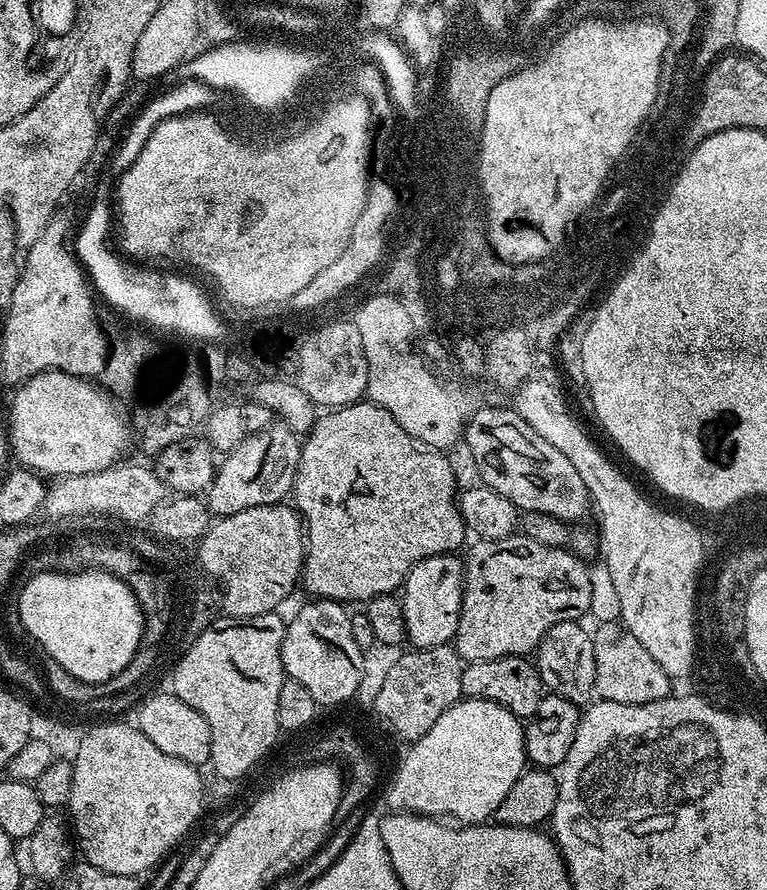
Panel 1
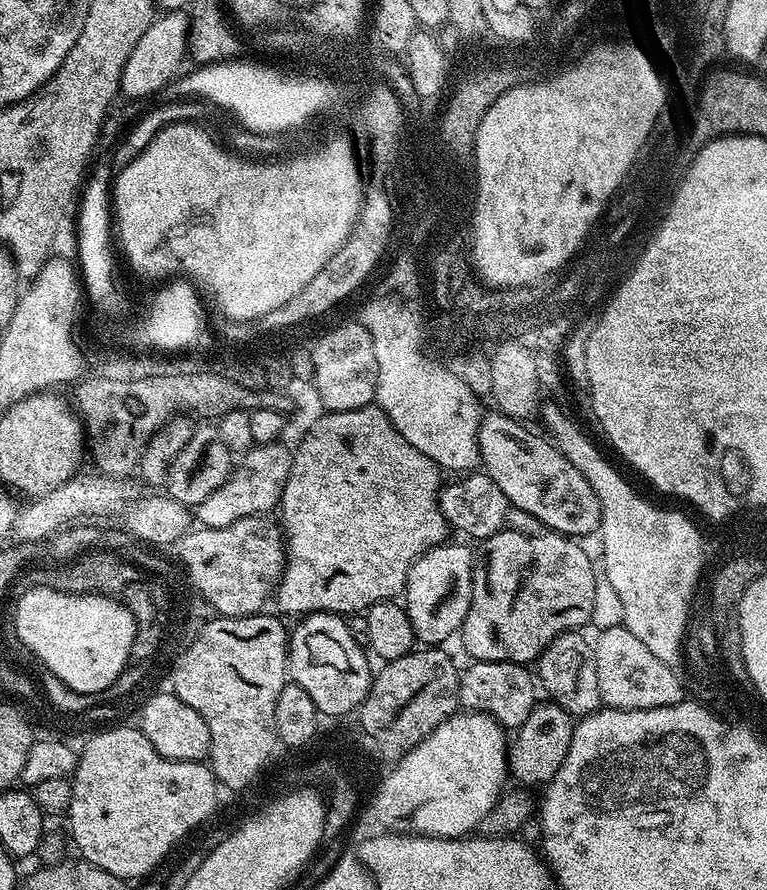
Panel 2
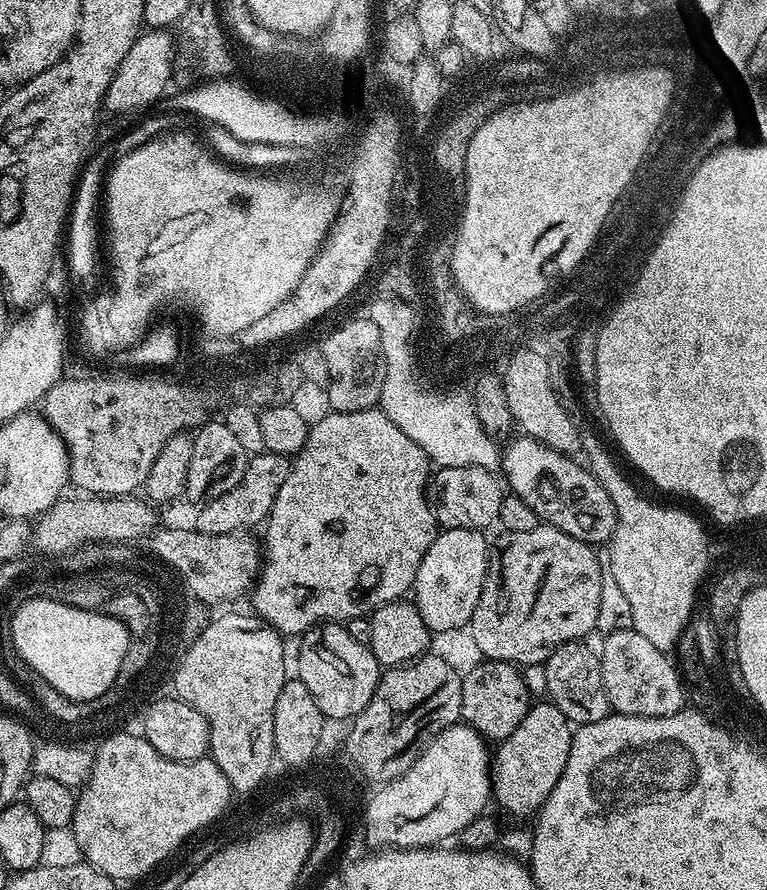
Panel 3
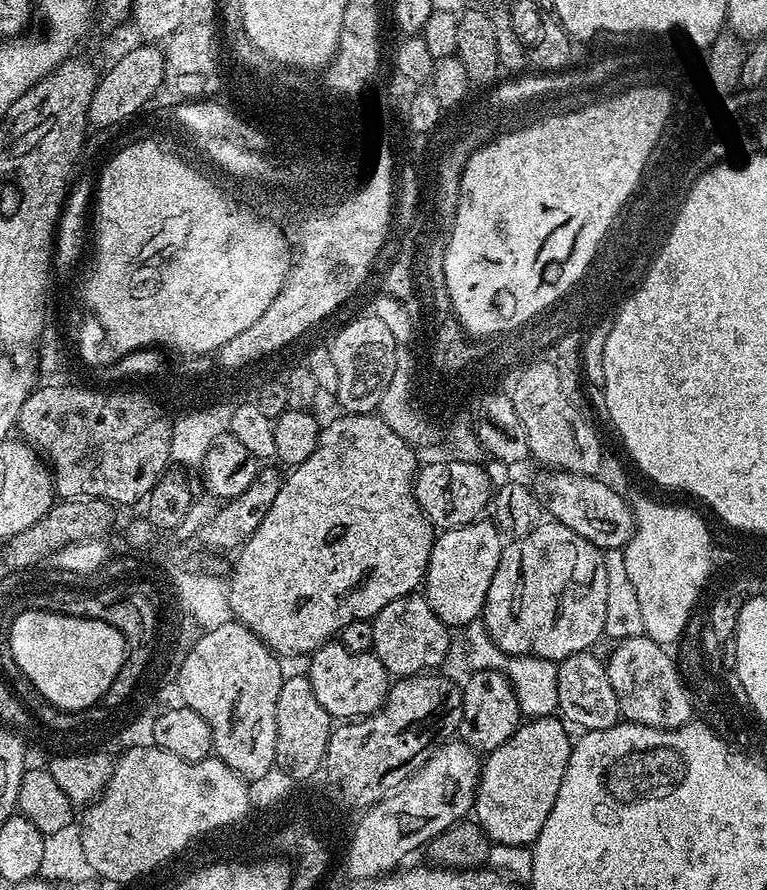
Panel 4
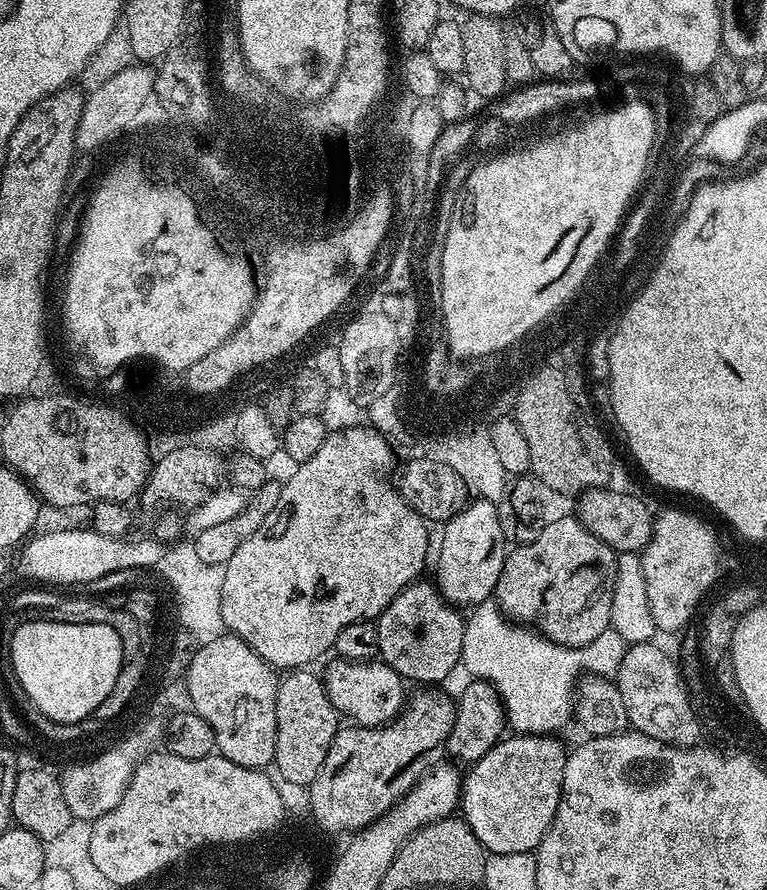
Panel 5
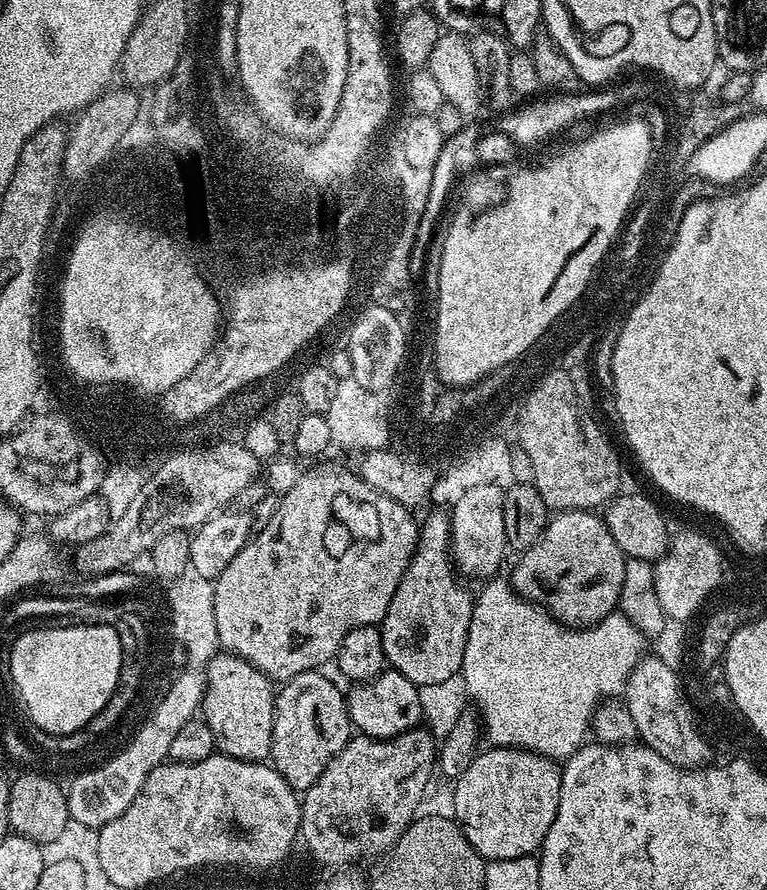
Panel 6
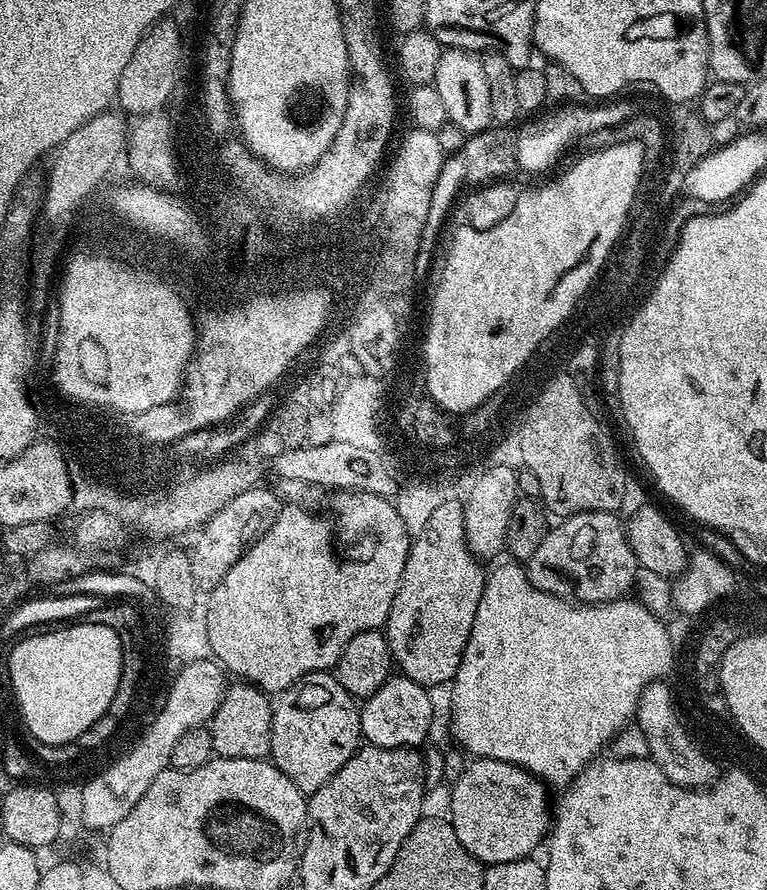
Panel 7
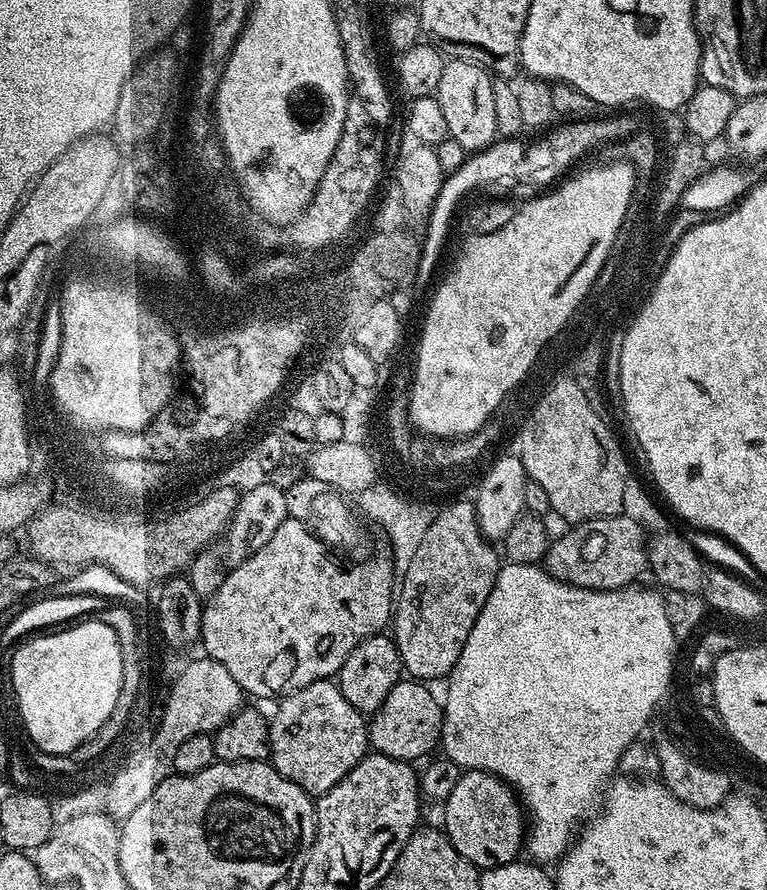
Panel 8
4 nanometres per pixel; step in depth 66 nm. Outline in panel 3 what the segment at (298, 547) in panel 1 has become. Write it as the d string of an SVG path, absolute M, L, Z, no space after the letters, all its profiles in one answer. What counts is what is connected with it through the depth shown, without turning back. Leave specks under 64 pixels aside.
M162 528L151 533L151 552L153 555L159 553L160 556L167 557L167 560L176 564L176 567L180 568L181 572L188 577L188 582L192 584L192 588L195 588L200 595L225 598L239 595L244 598L251 593L262 567L262 548L257 537L255 540L252 534L245 534L244 532L202 534L195 530L187 532L184 528Z

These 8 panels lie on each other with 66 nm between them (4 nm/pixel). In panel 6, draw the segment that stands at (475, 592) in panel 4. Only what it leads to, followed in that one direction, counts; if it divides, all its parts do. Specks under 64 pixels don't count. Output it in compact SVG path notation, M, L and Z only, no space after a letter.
M476 483L476 490L460 492L456 505L450 508L452 517L452 563L456 565L457 573L461 577L469 576L472 580L487 582L497 575L500 563L504 560L504 551L509 551L506 536L505 519L503 518L505 489L489 483Z

